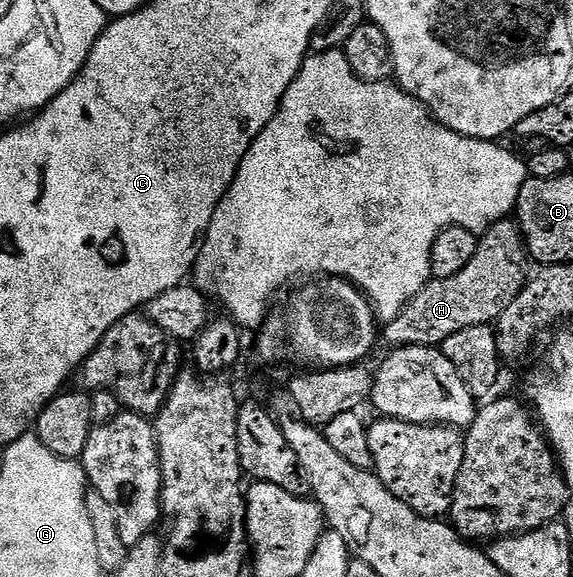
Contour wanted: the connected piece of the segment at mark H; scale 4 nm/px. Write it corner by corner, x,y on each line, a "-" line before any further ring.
514,219
498,221
481,234
476,255
463,270
456,271
456,275
448,275
448,279
434,277
402,308
395,321
385,322
384,341
386,337
390,347
441,347
448,335
456,335
456,331
464,331
464,327
497,322
508,303
512,303
512,299
516,299
526,286
526,261
528,254
522,226

